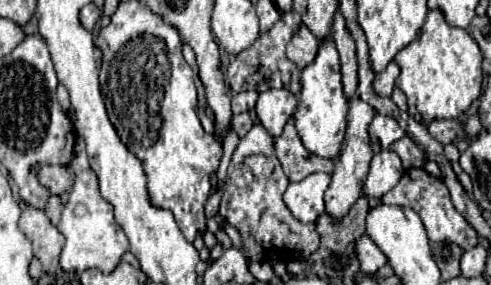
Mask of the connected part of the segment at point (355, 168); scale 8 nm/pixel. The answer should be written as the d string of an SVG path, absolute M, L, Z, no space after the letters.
M355 93L349 99L349 121L347 121L347 143L345 149L341 151L339 159L335 161L335 171L333 171L333 181L329 185L329 189L325 191L325 211L333 217L343 217L349 207L361 197L361 189L363 189L363 181L369 173L369 165L373 159L373 147L369 141L369 125L375 117L375 109L361 101L361 97Z

